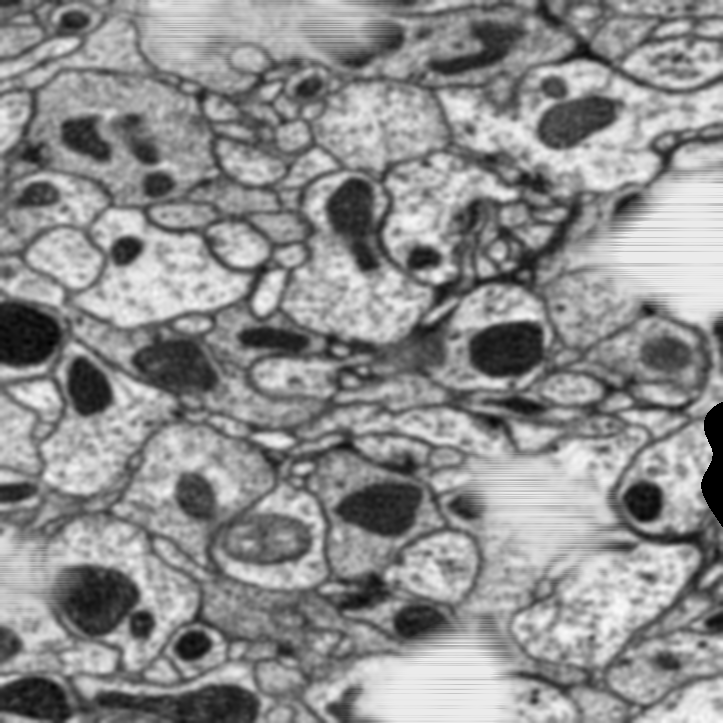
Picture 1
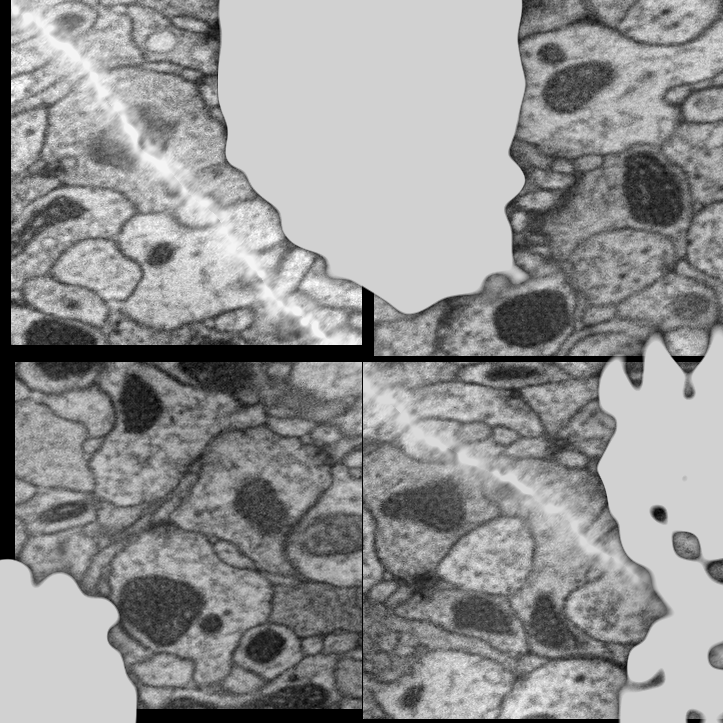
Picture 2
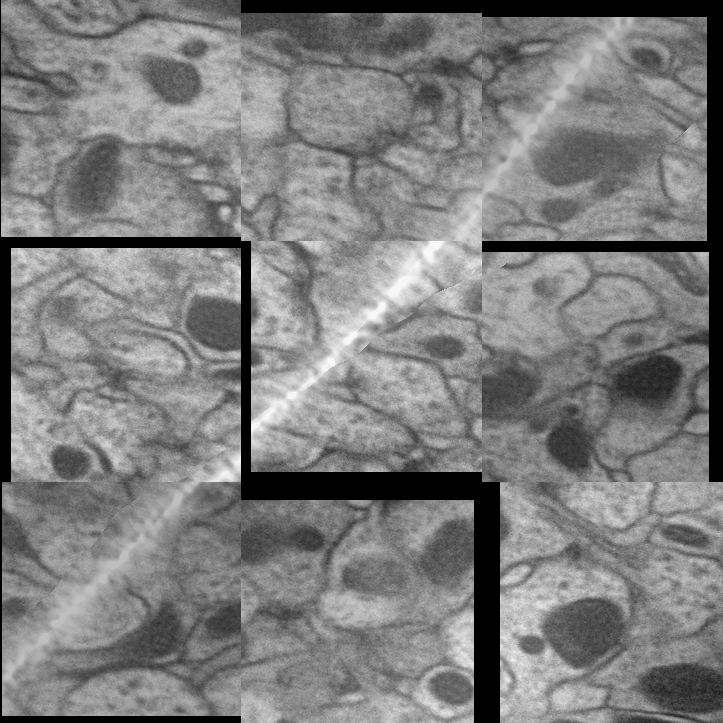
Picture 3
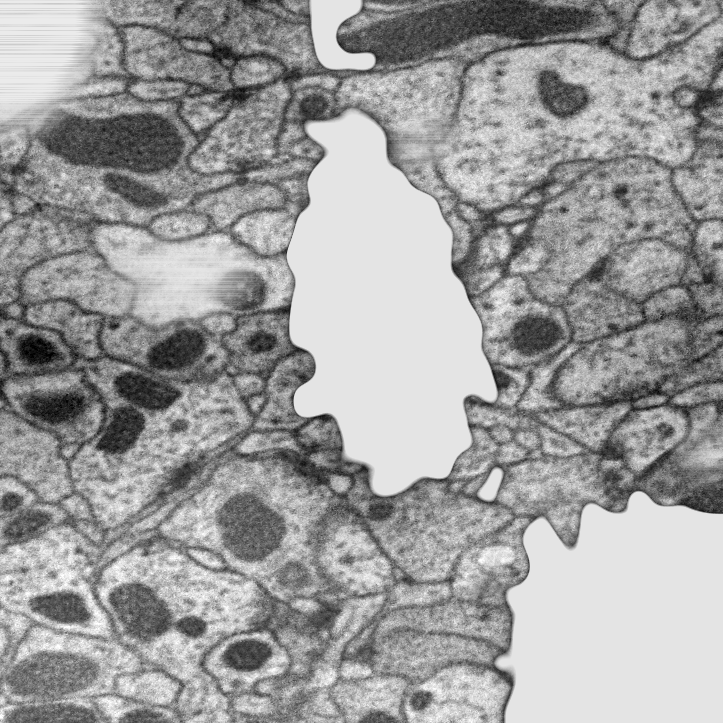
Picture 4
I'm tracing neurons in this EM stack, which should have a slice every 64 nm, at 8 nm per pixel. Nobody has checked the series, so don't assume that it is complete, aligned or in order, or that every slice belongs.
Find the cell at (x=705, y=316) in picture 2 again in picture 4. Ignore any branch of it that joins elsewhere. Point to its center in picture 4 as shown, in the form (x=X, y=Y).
(x=678, y=299)

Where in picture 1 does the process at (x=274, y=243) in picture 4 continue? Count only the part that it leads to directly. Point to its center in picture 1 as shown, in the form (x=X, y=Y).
(x=240, y=246)

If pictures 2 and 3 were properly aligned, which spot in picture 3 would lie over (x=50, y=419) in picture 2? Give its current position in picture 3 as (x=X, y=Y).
(x=661, y=453)

